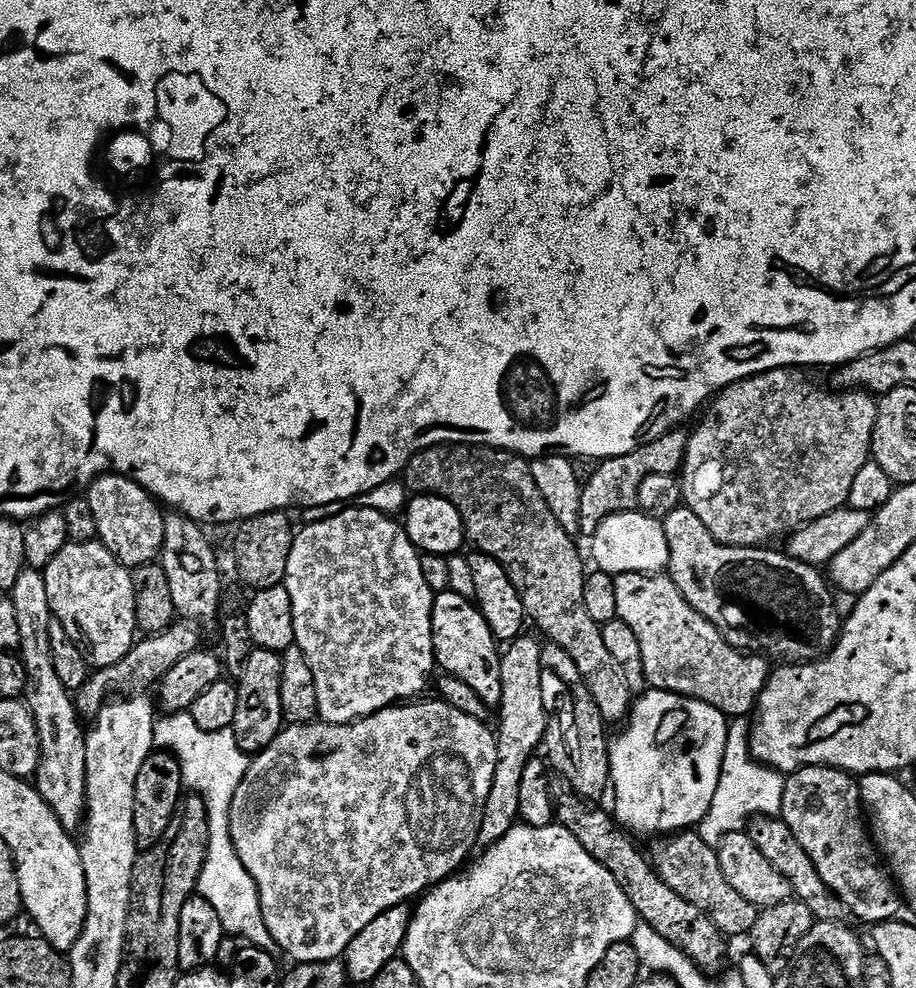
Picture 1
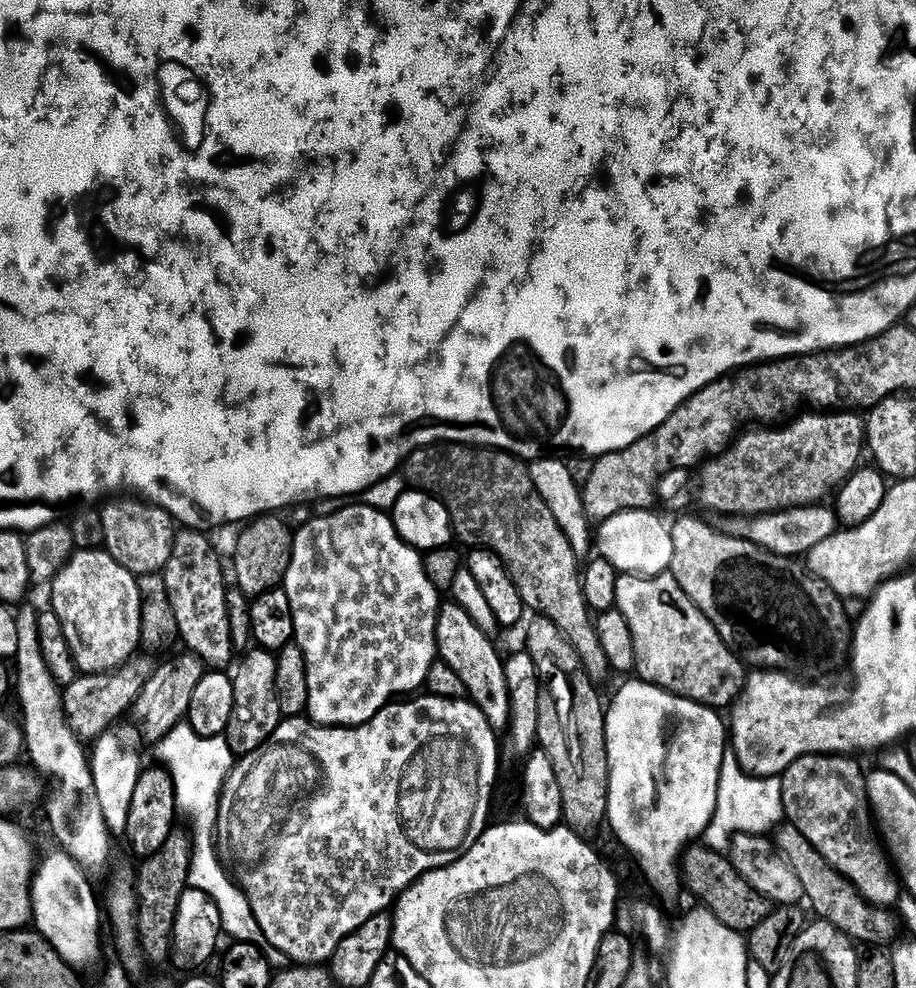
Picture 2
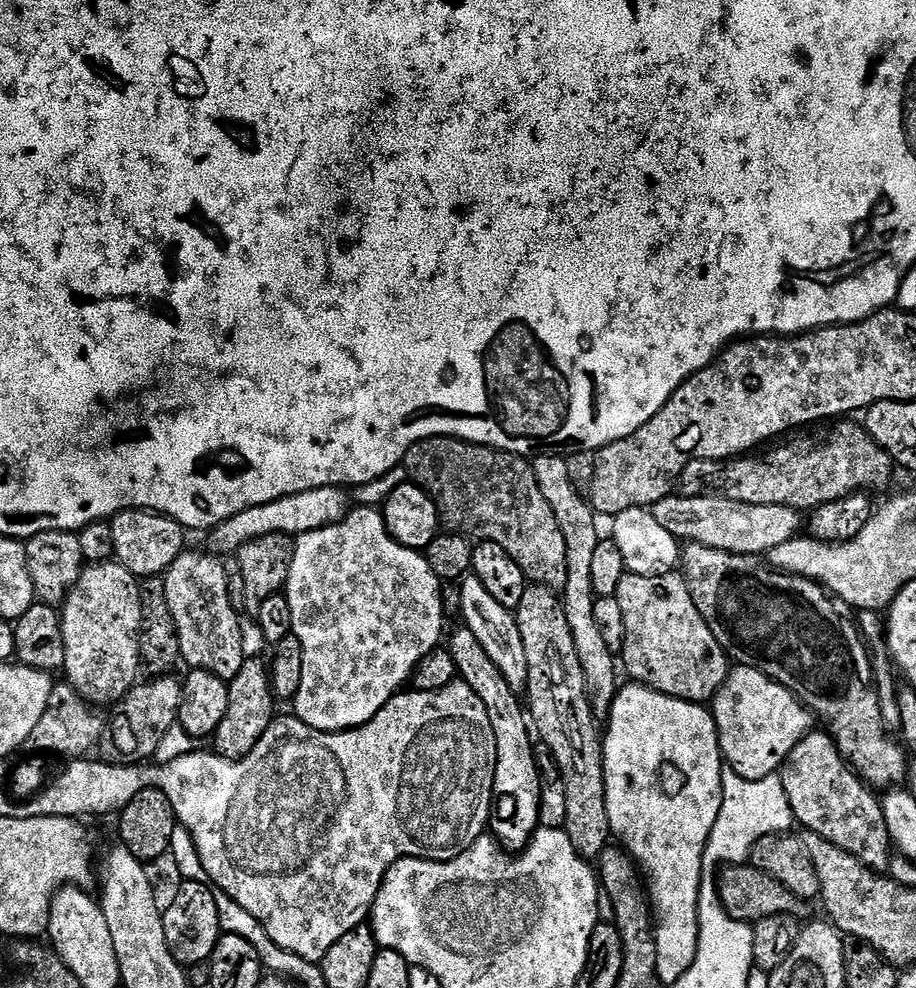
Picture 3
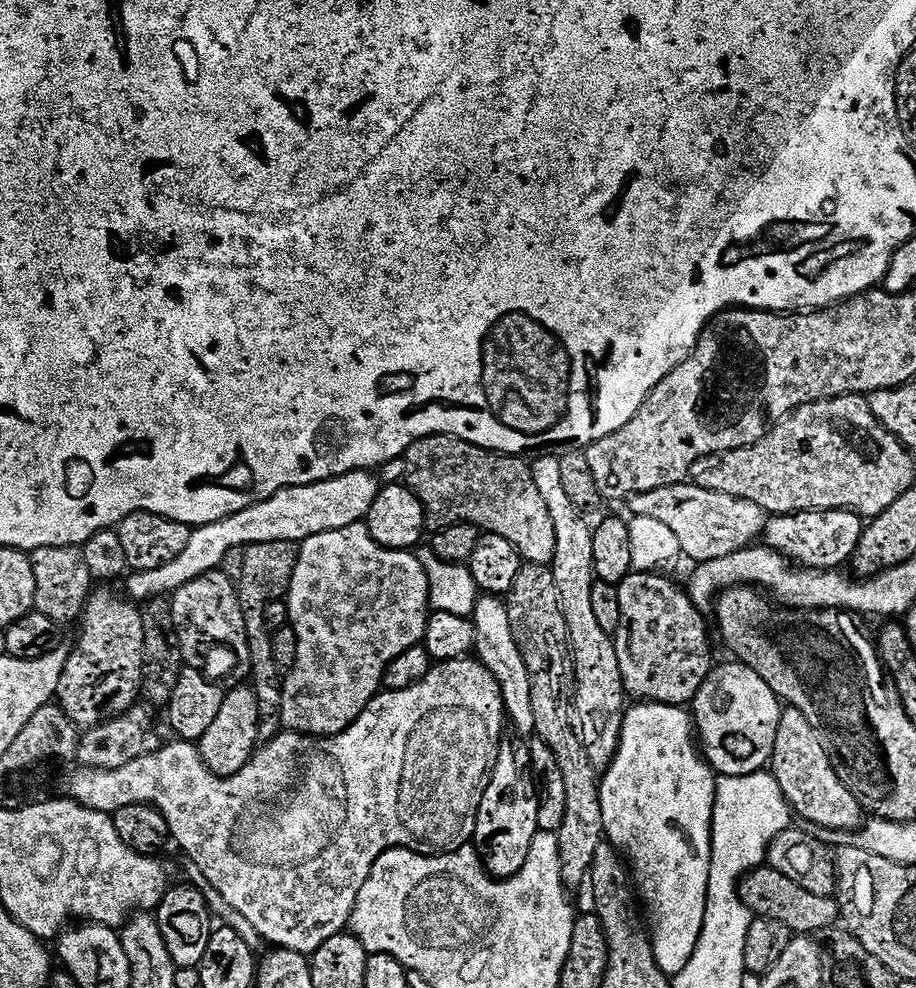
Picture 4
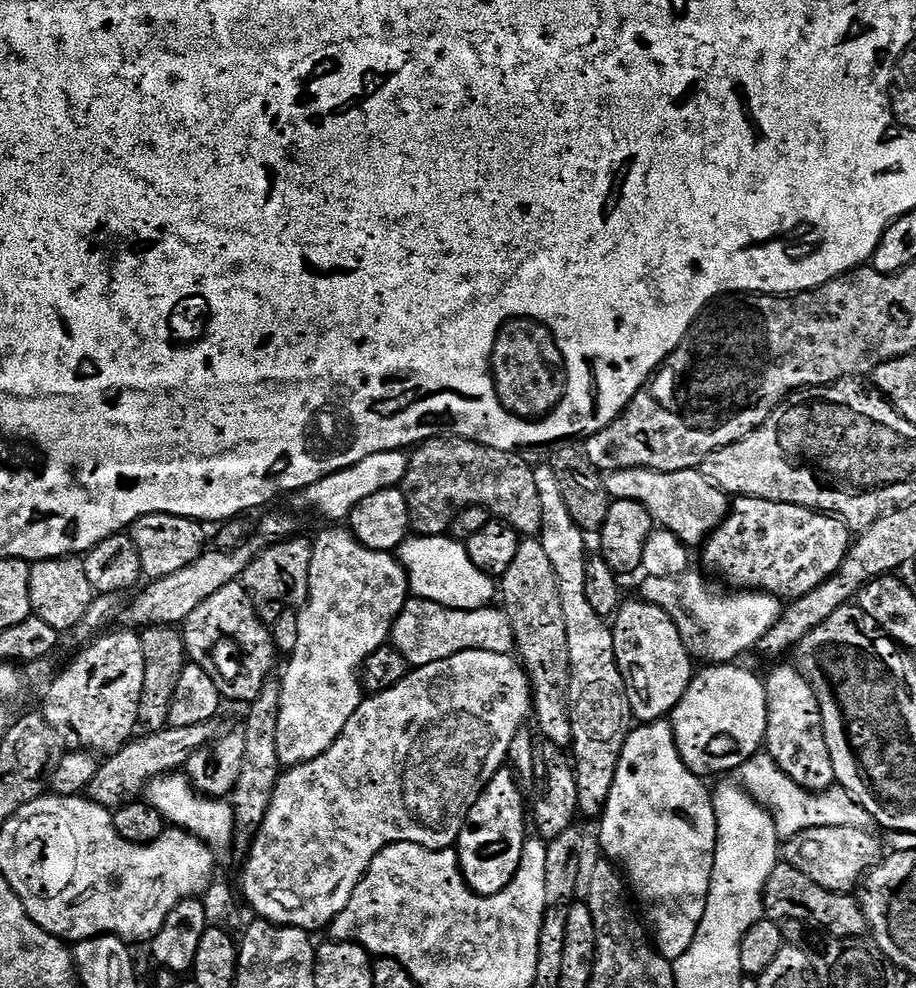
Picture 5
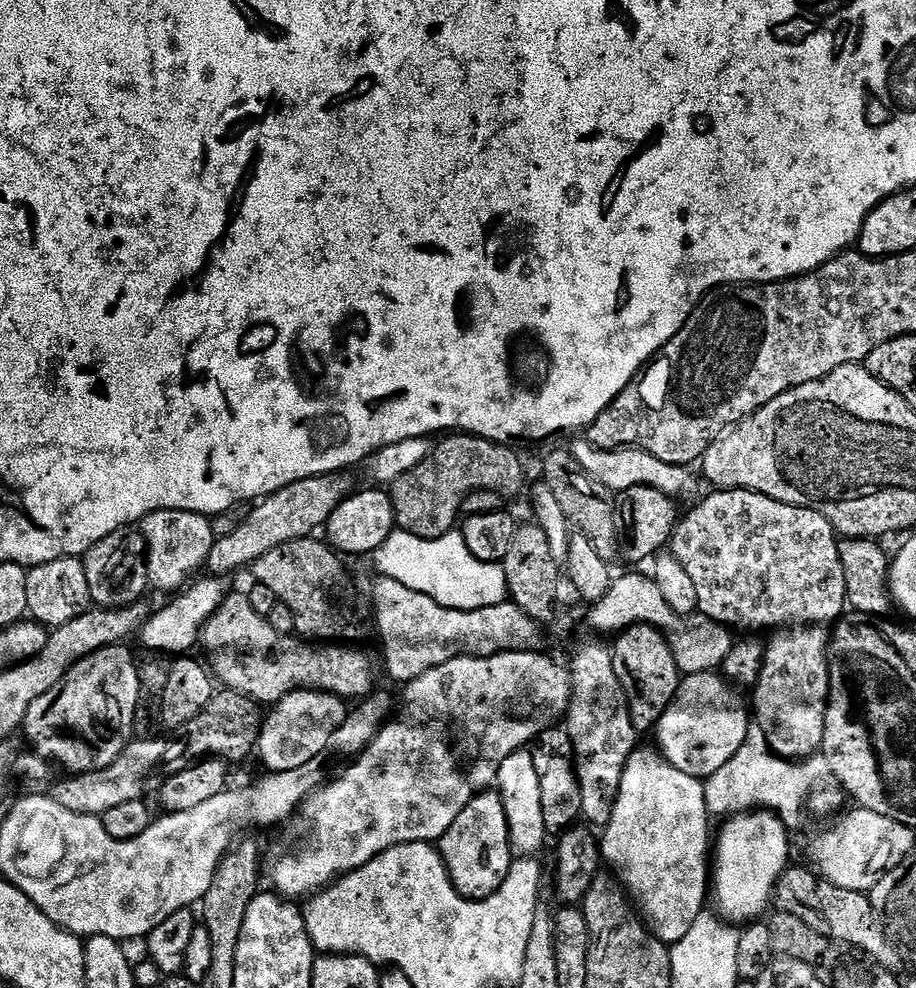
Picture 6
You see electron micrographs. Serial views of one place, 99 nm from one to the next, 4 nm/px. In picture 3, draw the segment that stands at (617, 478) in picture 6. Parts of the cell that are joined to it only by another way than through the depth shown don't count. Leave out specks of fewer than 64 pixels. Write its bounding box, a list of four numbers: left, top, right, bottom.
[650,494,801,556]

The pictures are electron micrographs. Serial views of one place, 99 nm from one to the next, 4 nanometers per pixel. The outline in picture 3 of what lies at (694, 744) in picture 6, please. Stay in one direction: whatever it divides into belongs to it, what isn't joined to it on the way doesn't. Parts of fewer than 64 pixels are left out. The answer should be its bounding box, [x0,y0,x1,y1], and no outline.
[710,666,814,780]

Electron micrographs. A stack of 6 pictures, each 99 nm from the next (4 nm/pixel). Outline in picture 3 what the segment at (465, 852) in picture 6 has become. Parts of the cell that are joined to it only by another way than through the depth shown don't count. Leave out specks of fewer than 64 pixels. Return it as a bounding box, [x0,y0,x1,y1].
[446,626,540,854]

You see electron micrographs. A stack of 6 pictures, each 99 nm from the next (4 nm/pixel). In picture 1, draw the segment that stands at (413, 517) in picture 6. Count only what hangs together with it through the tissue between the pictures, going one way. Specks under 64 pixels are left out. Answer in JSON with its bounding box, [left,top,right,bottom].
[402,444,628,694]

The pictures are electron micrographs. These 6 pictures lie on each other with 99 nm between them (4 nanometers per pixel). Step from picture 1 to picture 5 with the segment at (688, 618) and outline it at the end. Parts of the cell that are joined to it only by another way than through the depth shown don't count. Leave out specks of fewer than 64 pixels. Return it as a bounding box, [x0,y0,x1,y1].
[611,598,694,722]

